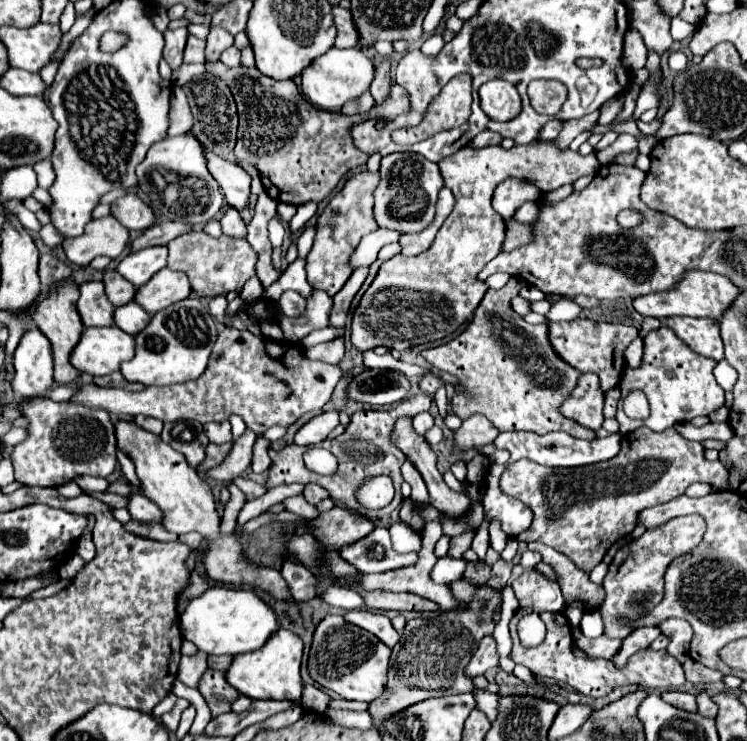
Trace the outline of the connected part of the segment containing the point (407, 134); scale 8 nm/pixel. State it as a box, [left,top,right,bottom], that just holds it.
[392,74,471,145]

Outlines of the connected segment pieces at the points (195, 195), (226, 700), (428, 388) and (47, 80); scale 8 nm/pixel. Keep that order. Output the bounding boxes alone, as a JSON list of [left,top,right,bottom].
[[136,137,222,223],[198,669,240,718],[418,375,442,397],[39,59,62,86]]

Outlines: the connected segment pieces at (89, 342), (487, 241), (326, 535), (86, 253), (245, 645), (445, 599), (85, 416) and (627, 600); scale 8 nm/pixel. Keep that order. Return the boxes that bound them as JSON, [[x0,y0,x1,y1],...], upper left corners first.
[[70,327,134,375],[350,141,600,351],[312,507,374,549],[62,215,128,267],[182,587,278,655],[360,521,460,611],[11,399,116,487],[600,516,706,639]]

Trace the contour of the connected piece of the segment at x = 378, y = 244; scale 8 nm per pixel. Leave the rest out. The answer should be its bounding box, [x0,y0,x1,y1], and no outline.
[348,229,398,271]

